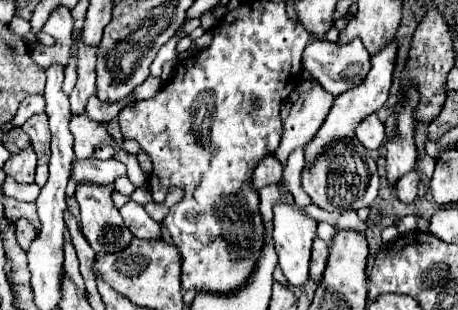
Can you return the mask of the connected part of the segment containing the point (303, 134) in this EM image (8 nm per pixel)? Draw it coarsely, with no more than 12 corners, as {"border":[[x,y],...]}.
{"border":[[313,78],[291,106],[275,150],[281,162],[313,140],[335,96]]}

